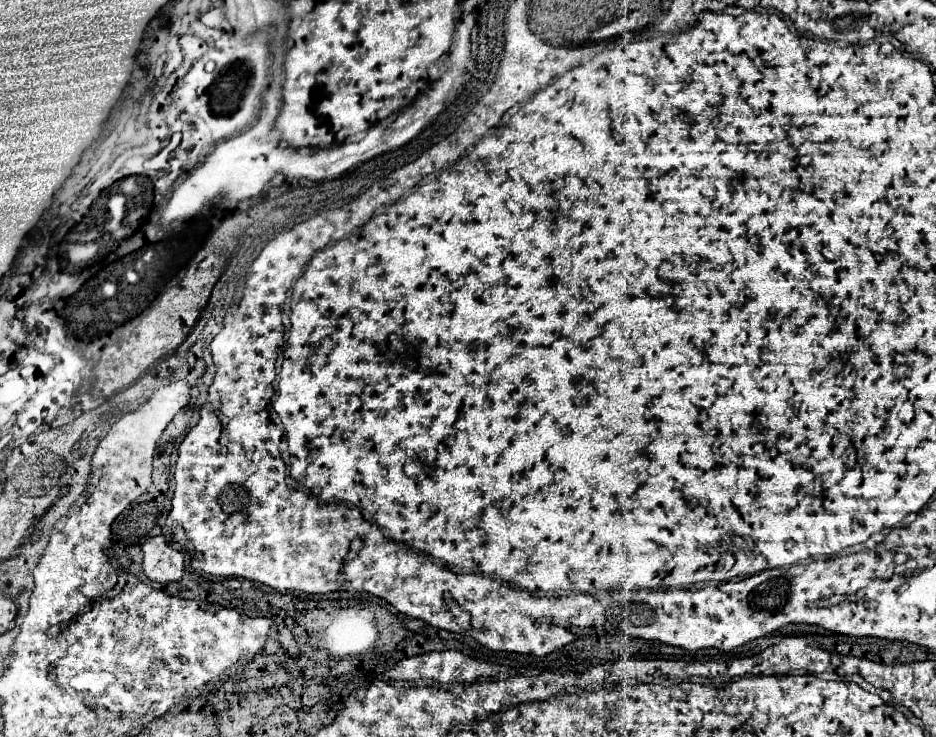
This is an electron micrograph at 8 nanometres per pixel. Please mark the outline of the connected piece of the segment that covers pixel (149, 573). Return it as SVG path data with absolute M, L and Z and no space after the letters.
M163 536L147 540L143 546L143 574L159 584L181 580L185 572L184 554L173 550Z

